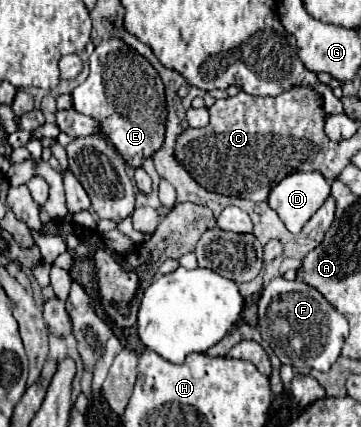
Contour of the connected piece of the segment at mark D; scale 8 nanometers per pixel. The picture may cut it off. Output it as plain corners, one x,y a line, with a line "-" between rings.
292,173
268,195
268,205
278,213
290,233
298,233
330,195
330,183
320,173

